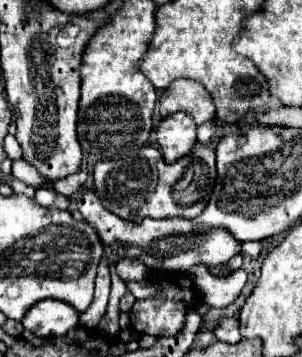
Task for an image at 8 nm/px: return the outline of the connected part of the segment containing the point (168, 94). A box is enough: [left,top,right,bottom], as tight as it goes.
[159,79,215,125]

